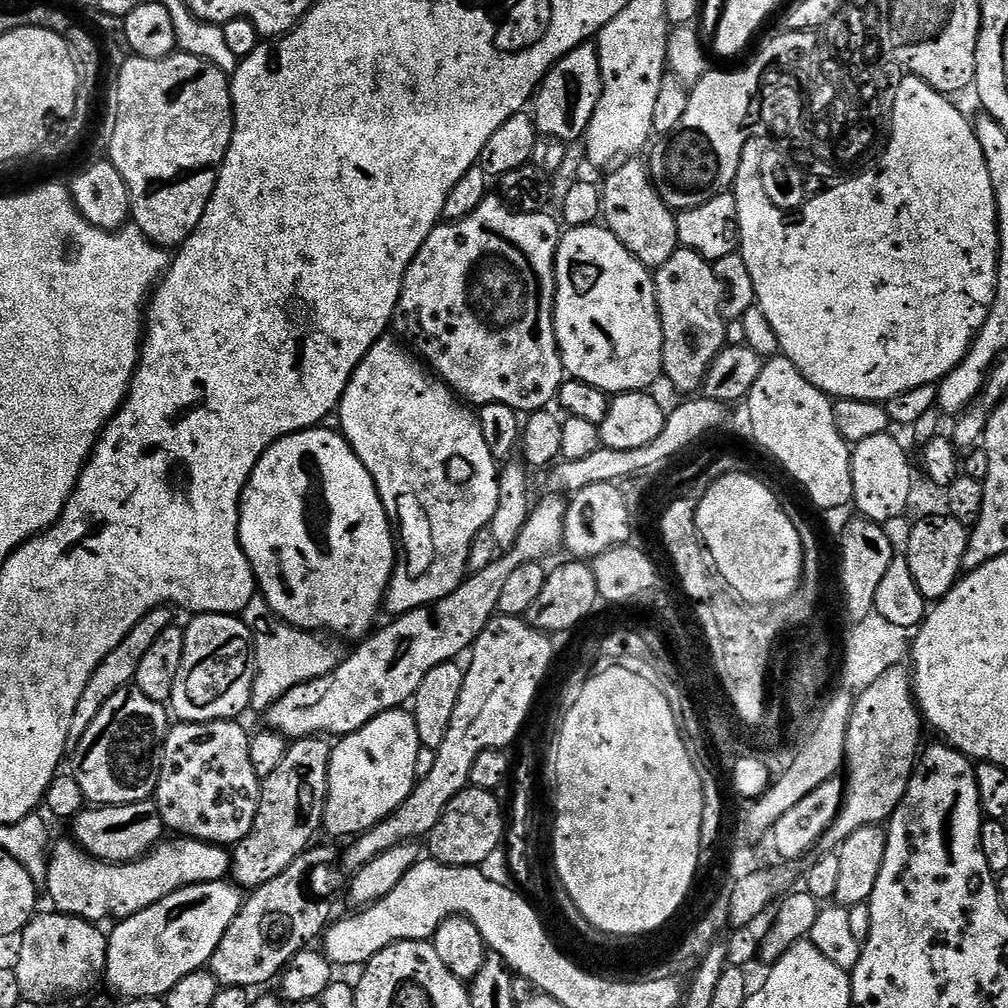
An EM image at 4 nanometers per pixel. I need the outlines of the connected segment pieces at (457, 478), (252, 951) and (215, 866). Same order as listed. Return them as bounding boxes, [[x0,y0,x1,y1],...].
[[338,338,500,610],[208,846,338,990],[46,838,231,922]]

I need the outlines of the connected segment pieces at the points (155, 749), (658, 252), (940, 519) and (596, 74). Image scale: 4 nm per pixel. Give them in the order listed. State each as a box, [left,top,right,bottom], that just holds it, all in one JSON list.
[[74,686,170,806],[602,158,680,270],[906,514,969,602],[534,43,602,142]]

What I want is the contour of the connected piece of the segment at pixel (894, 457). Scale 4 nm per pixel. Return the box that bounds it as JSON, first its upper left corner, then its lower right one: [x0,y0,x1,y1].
[851,431,914,526]

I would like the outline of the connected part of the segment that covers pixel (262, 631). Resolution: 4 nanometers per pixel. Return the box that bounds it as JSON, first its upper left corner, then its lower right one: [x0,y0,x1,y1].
[242,594,342,714]

